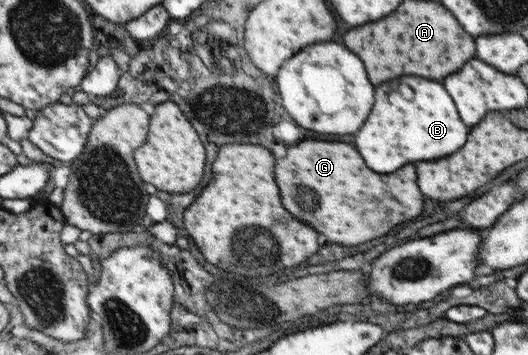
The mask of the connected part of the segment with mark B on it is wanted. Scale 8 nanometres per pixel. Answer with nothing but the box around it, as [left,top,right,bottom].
[355,76,469,174]

